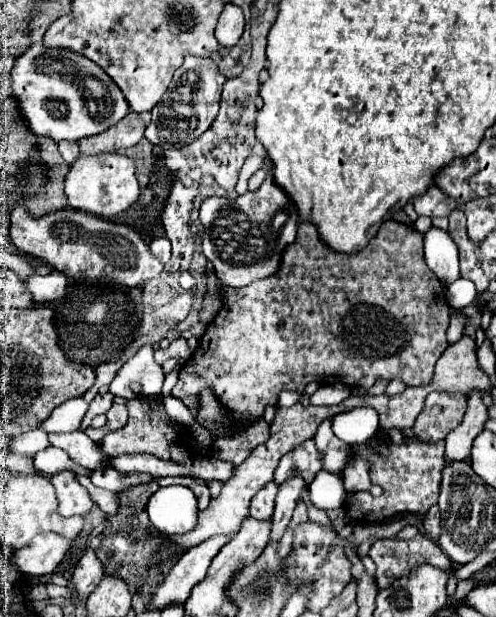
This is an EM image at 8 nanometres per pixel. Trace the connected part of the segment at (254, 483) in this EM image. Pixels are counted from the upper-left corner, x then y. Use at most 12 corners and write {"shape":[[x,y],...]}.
{"shape":[[338,406],[278,408],[256,446],[198,514],[194,530],[170,536],[162,556],[232,534],[280,458],[314,438]]}

